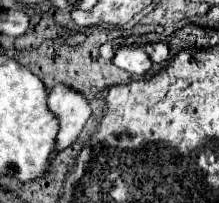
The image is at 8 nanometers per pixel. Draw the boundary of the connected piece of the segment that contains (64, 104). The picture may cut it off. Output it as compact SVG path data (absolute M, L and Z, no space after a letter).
M54 86L48 94L48 108L60 122L60 132L56 136L54 150L64 150L72 146L90 118L90 106L82 94L68 86Z

